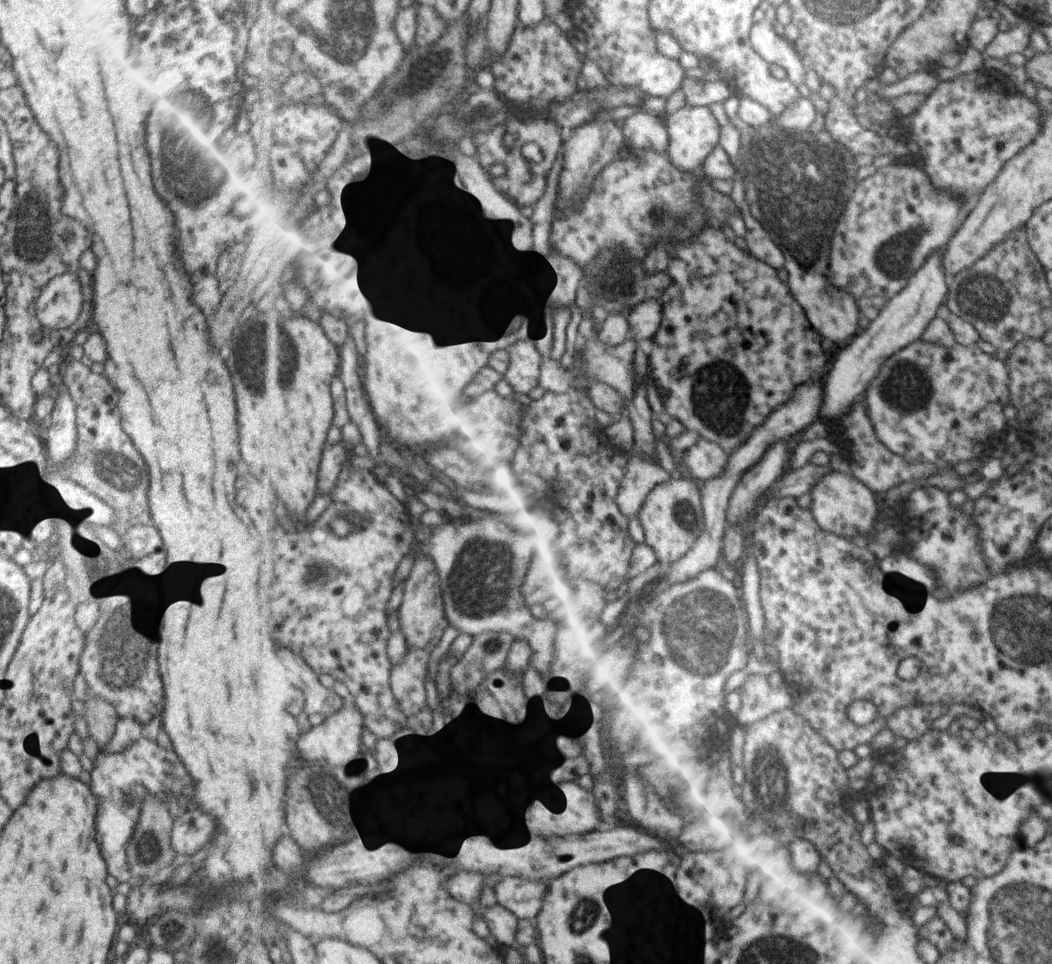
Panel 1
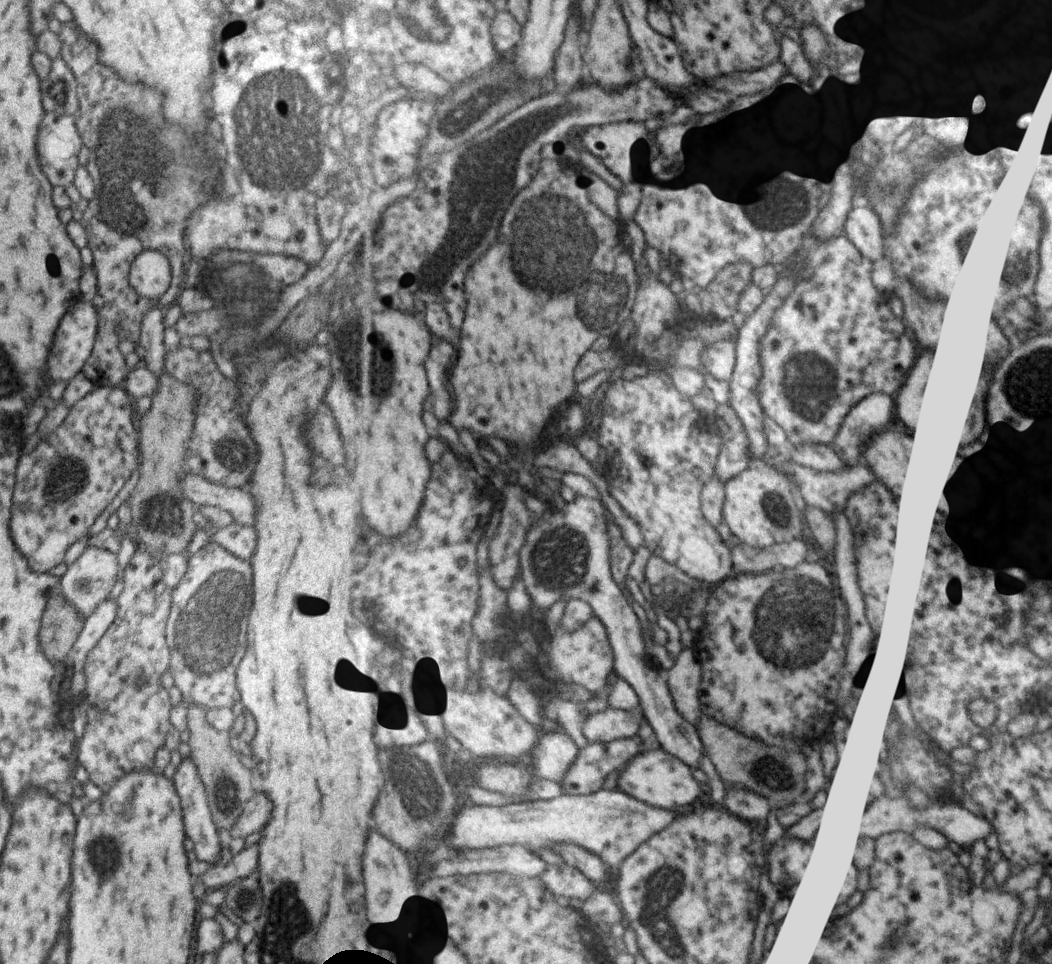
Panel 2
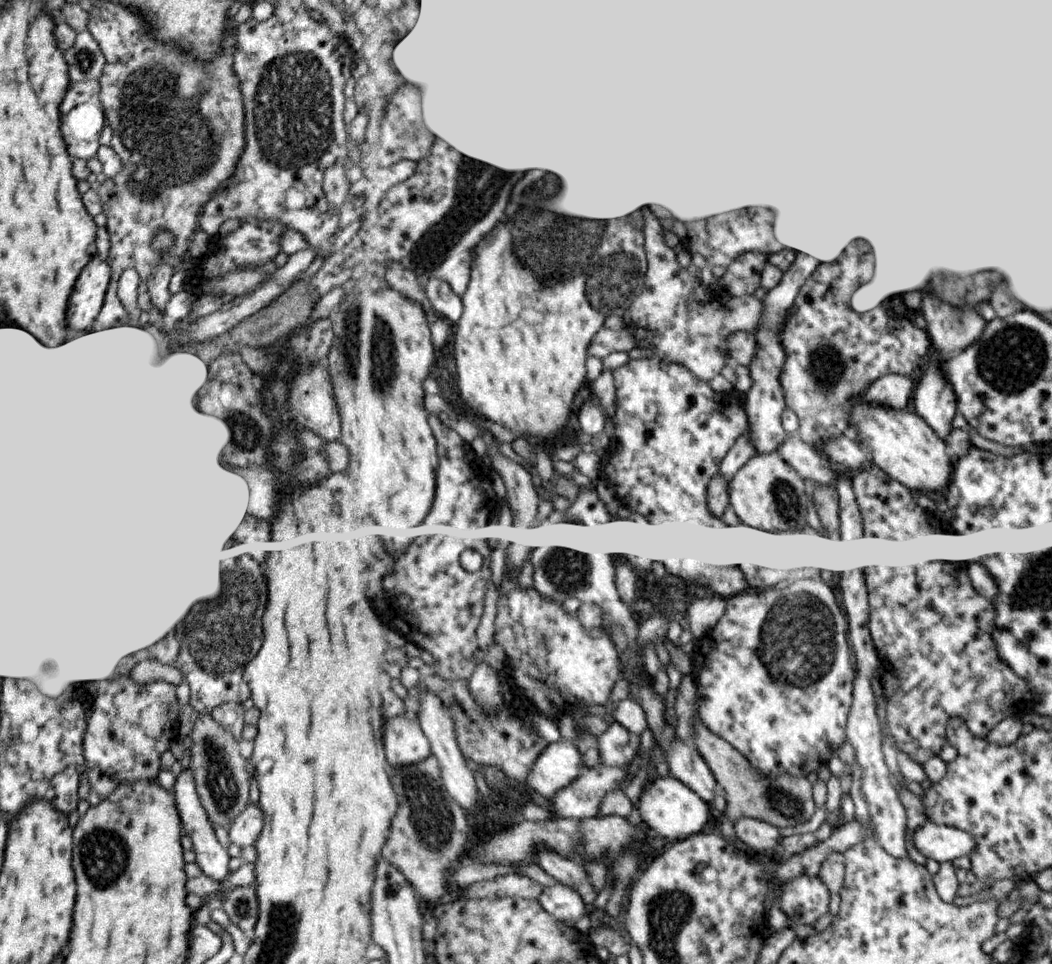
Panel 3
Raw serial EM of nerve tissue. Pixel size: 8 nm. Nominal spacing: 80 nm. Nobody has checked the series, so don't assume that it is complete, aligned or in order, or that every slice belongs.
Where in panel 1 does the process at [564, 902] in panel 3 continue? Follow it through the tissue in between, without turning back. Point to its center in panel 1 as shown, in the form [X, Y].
[505, 926]

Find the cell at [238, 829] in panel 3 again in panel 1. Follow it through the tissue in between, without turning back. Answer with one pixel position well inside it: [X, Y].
[189, 832]

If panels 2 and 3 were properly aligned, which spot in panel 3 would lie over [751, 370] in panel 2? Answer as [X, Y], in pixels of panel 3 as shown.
[769, 354]

